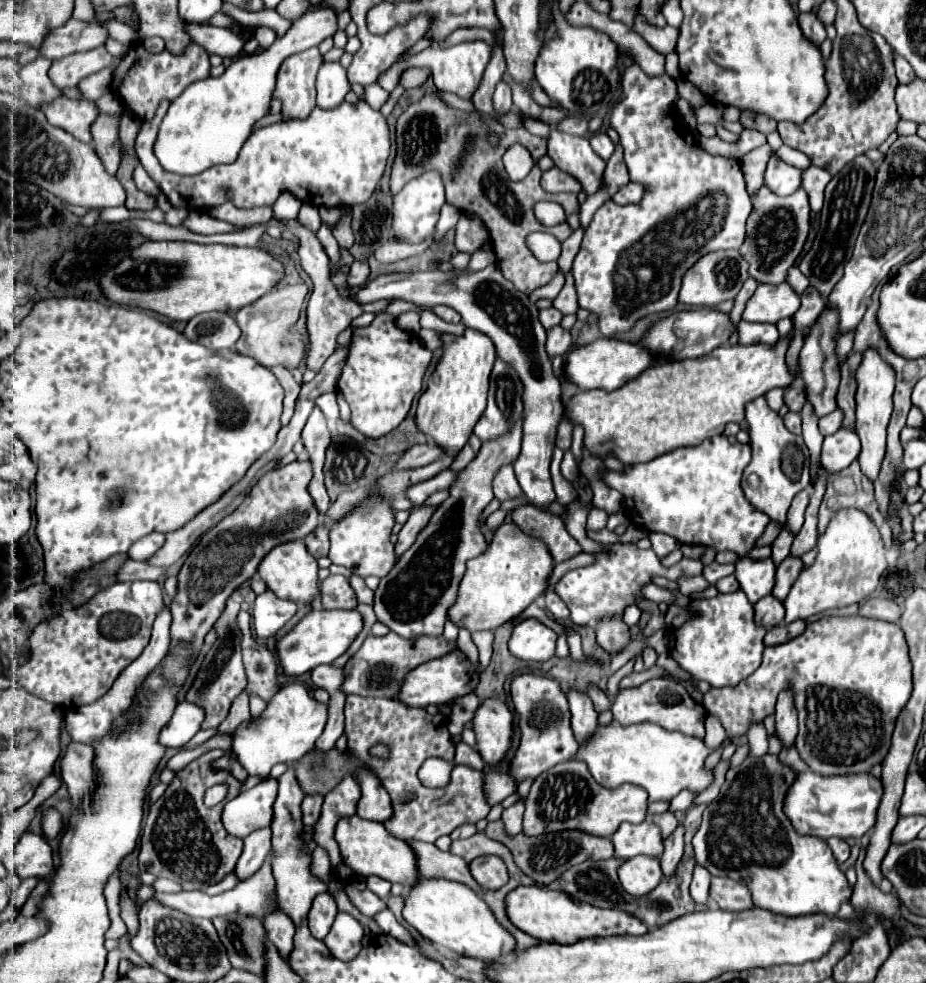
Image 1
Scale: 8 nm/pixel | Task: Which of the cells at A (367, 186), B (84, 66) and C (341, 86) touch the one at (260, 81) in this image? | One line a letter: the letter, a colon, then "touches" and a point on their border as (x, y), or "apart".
A: touches (189, 174)
B: apart
C: apart

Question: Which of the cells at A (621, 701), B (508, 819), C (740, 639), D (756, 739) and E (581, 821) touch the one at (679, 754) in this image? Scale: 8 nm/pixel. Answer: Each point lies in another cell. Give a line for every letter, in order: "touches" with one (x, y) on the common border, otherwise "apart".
A: touches (660, 727)
B: apart
C: apart
D: apart
E: touches (609, 787)

